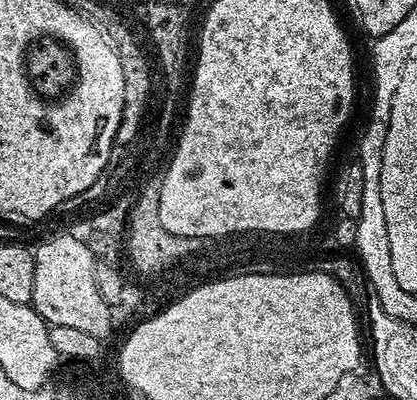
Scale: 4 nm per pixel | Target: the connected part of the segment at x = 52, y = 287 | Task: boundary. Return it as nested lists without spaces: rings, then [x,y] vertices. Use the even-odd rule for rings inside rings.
[[[70,235],[55,237],[35,249],[33,307],[48,326],[74,327],[103,339],[111,329],[113,311],[101,299],[95,278],[95,256],[91,248]]]

